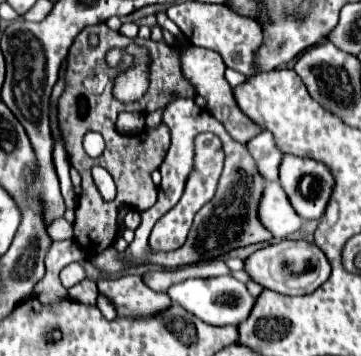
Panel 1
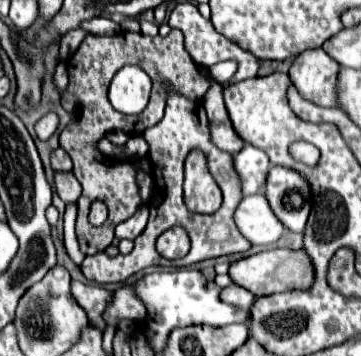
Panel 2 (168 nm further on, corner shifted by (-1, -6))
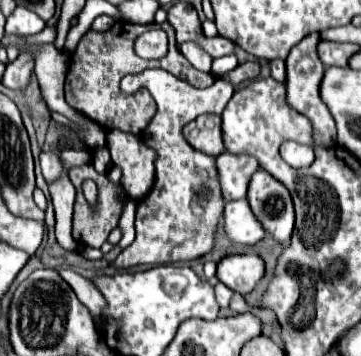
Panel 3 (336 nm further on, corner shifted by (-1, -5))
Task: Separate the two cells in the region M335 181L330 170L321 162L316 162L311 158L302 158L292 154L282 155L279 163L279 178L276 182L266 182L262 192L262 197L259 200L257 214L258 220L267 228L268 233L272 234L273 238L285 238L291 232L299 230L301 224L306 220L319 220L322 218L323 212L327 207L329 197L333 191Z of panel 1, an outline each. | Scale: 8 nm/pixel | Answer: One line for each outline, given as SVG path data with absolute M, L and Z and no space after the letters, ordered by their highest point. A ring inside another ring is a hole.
M292 154L282 155L278 182L282 185L291 207L297 211L303 221L322 218L335 184L330 170L324 164L311 158L302 158Z
M266 182L259 200L258 220L267 228L273 238L285 238L291 232L299 230L303 219L298 216L297 211L291 207L289 199L283 191L280 182Z

